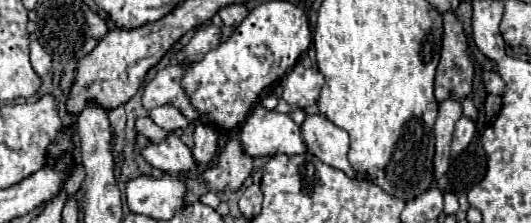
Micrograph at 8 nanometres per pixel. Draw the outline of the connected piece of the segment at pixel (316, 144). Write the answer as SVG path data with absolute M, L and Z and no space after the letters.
M308 113L304 123L300 125L302 141L306 149L322 159L330 167L342 169L350 177L364 177L356 175L354 169L348 163L348 133L340 127L336 127L332 121L328 121L324 115L318 113Z

